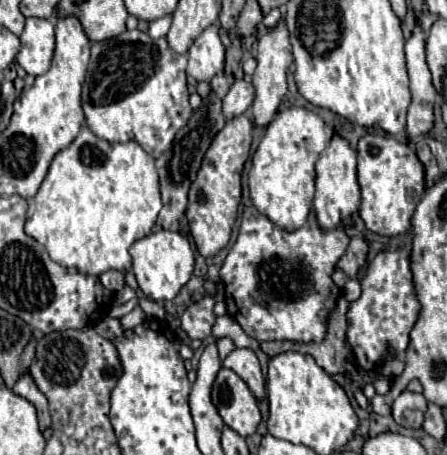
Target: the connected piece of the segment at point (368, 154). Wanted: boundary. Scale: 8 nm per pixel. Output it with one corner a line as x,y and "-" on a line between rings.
366,134
358,140
358,184
362,190
360,218
366,228
382,236
398,236
410,230
410,218
424,194
424,166
416,152
390,136

